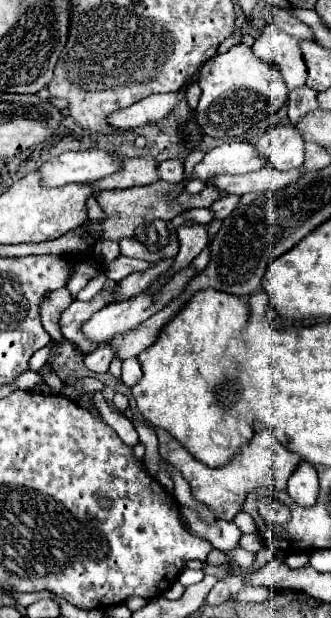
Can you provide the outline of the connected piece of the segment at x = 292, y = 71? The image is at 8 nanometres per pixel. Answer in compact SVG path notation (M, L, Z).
M268 23L262 35L254 41L252 51L264 63L278 69L288 91L306 85L306 65L296 39L280 31L274 23Z

